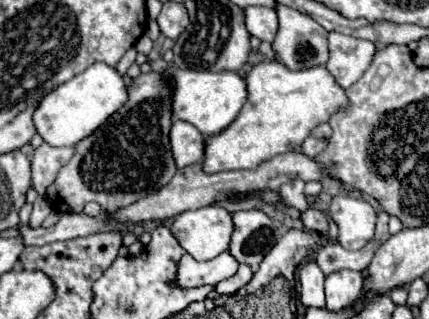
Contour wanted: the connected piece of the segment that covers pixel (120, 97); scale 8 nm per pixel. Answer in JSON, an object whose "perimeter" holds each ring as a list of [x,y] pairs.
{"perimeter":[[[94,63],[68,83],[56,87],[40,101],[34,113],[34,125],[42,139],[50,145],[76,145],[78,141],[92,135],[112,113],[116,113],[126,103],[126,99],[128,89],[124,77],[106,63]]]}

